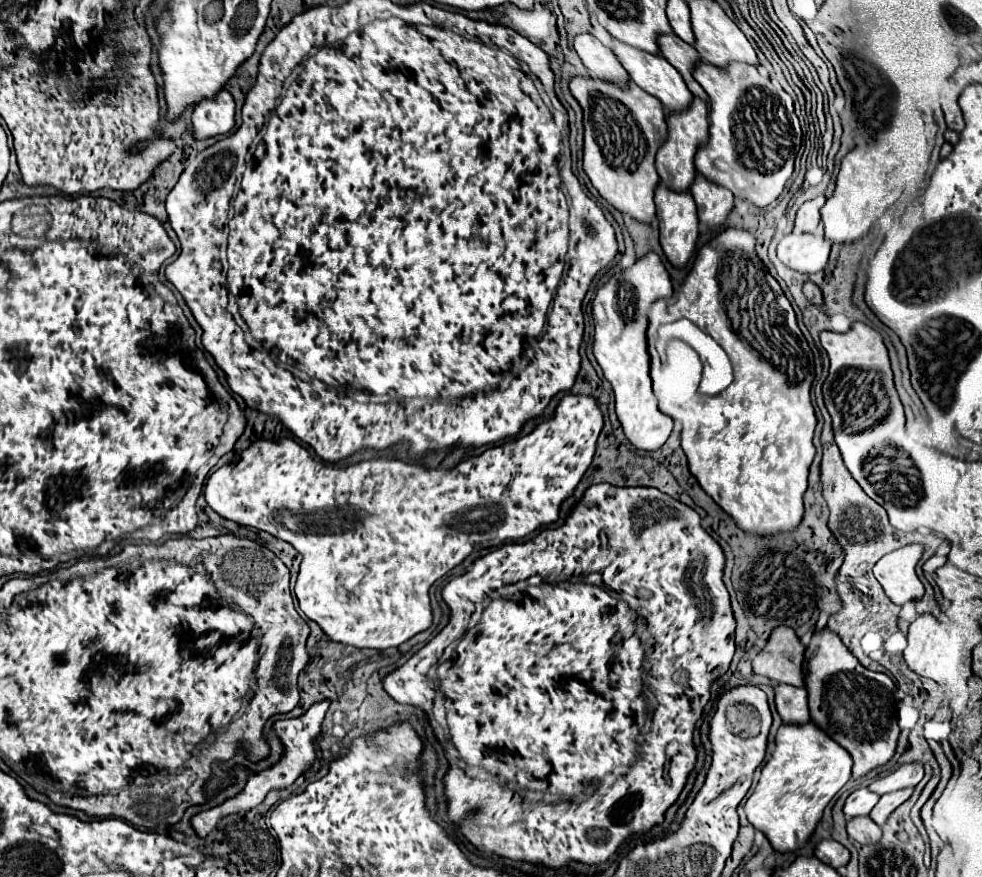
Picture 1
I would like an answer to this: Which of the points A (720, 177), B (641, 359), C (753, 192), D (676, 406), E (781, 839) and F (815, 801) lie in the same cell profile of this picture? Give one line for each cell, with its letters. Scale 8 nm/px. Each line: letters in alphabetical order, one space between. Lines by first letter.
A C
B
D
E F

